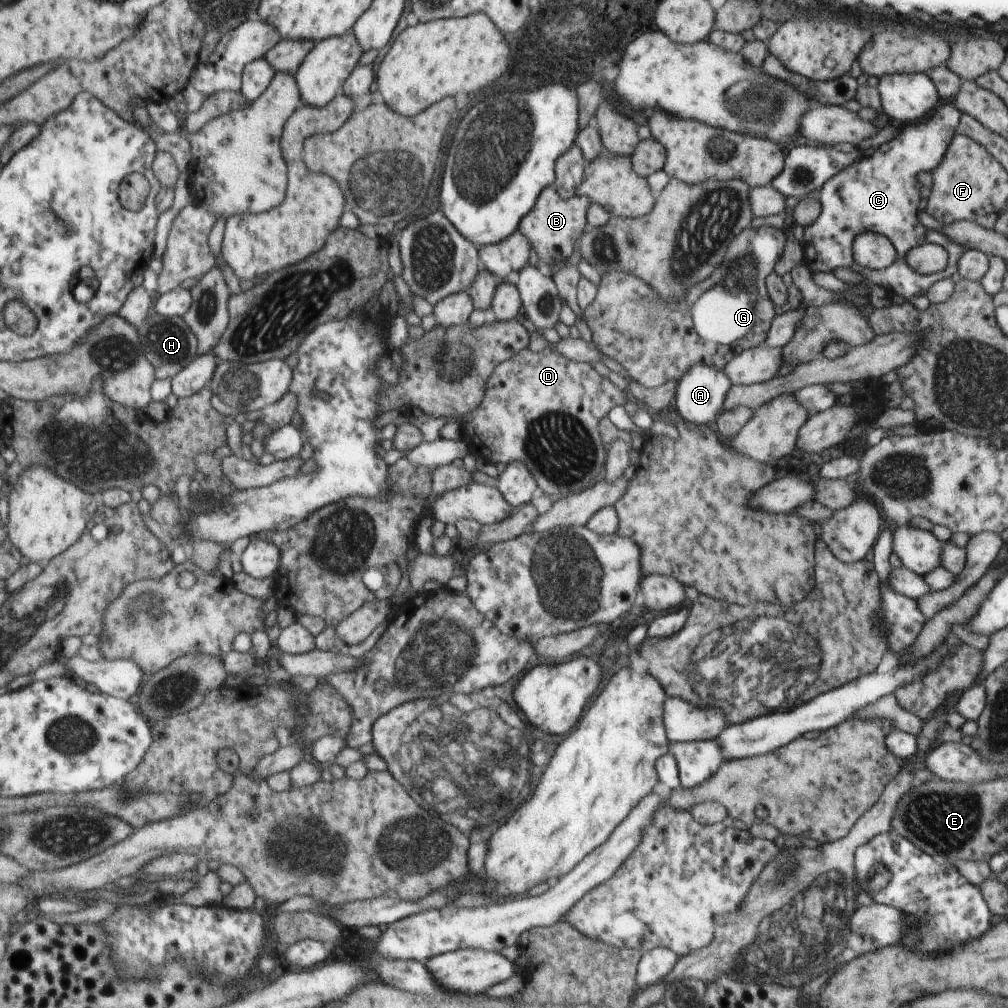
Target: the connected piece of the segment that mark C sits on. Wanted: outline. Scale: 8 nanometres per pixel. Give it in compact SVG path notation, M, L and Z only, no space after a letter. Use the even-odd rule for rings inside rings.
M942 103L928 115L927 121L904 124L899 133L886 144L882 143L870 158L860 159L855 165L847 166L842 173L835 174L826 182L817 196L821 204L821 215L816 222L805 226L802 242L804 263L810 272L832 272L835 268L852 268L862 274L869 282L884 287L892 294L901 294L912 303L916 294L925 294L936 282L950 278L959 268L960 257L968 249L938 231L924 228L918 218L920 186L918 172L932 172L940 165L951 144L952 136L959 126L960 112L950 104ZM873 232L888 237L897 250L897 259L884 270L869 269L859 265L853 257L854 239L862 233ZM924 243L939 244L948 253L944 270L929 275L914 272L907 265L906 253Z

